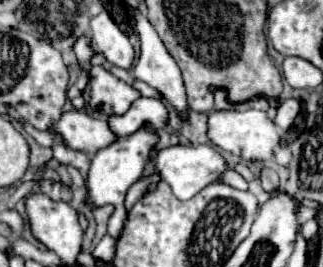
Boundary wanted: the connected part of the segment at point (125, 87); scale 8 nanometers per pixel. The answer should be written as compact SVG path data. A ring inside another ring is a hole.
M91 66L89 70L89 86L91 86L91 106L105 116L125 114L129 106L141 96L135 88L115 78L103 66Z

